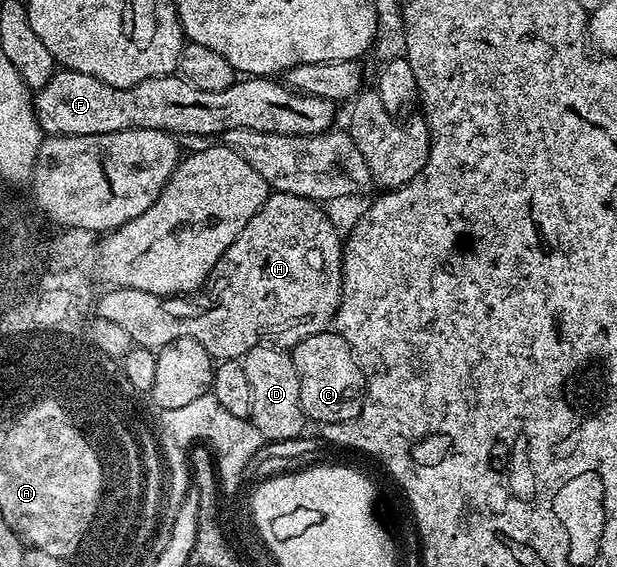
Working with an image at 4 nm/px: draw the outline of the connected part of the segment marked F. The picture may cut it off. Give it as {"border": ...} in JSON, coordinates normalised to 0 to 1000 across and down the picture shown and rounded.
{"border":[[[99,120],[88,129],[84,141],[68,155],[68,159],[58,160],[57,166],[57,192],[62,199],[60,203],[60,217],[66,220],[68,231],[75,238],[84,240],[89,236],[172,236],[173,233],[193,233],[194,229],[272,229],[276,236],[282,240],[298,240],[301,236],[323,236],[327,240],[340,240],[339,236],[352,236],[352,240],[363,238],[366,229],[412,229],[413,233],[433,233],[434,236],[457,236],[459,240],[498,240],[499,236],[525,236],[538,228],[541,228],[543,215],[540,215],[540,206],[545,205],[546,194],[543,189],[541,175],[538,173],[519,173],[511,166],[493,166],[488,159],[472,159],[467,152],[462,150],[460,143],[451,141],[442,134],[397,134],[389,141],[381,143],[374,148],[374,155],[361,155],[361,162],[335,162],[329,155],[323,155],[314,148],[314,145],[308,145],[305,138],[298,134],[288,134],[285,129],[267,131],[261,138],[246,138],[245,141],[235,141],[227,145],[225,148],[214,152],[212,155],[180,155],[180,148],[167,148],[167,141],[154,141],[154,134],[141,134],[139,131],[130,131],[125,123],[113,123],[110,120]]]}

